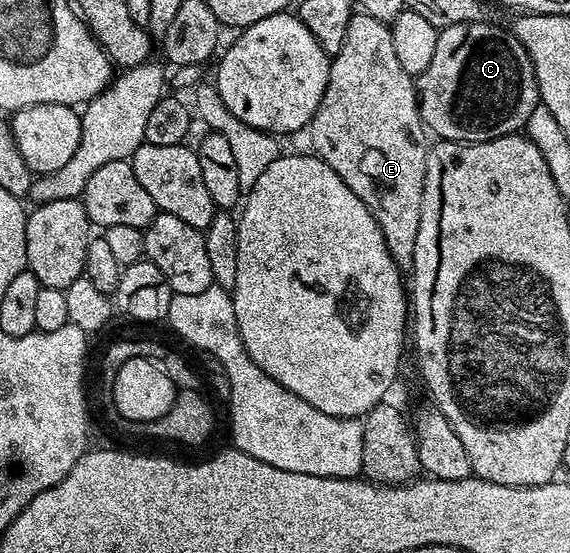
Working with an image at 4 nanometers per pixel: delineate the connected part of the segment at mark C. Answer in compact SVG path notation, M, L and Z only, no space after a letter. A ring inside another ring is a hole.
M491 21L487 22L469 22L468 24L454 24L447 26L445 30L439 31L434 44L434 56L430 59L430 68L426 68L426 72L418 75L418 97L420 100L420 118L424 122L425 127L437 139L447 140L450 142L489 142L495 138L501 138L507 134L514 134L525 129L530 120L531 112L533 112L537 103L540 102L540 86L536 83L536 73L532 67L530 56L526 52L526 48L519 40L512 35L511 29L500 26L492 26Z

